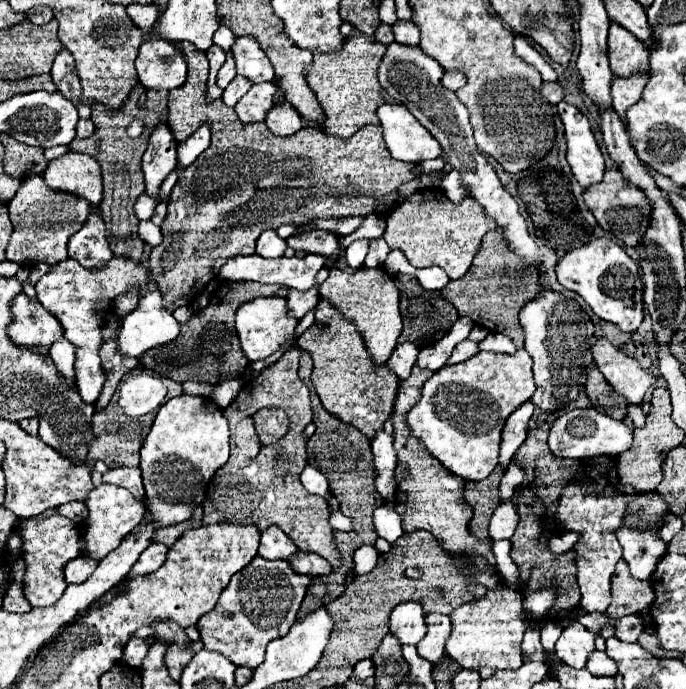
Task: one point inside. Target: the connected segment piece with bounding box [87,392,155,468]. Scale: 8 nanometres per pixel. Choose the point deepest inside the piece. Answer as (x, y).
(118, 438)

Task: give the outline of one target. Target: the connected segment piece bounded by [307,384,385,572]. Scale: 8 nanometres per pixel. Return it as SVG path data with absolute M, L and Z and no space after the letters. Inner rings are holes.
M309 384L311 390L311 404L313 404L313 424L317 426L315 434L309 438L307 442L307 456L309 456L309 464L313 464L317 470L325 472L327 480L329 480L329 488L333 492L333 496L341 502L341 512L345 516L349 516L353 520L353 530L351 532L335 532L335 542L337 548L341 552L343 558L343 572L347 572L353 564L353 552L355 548L363 546L363 544L375 544L377 534L373 528L373 510L381 504L385 504L385 500L379 500L381 496L377 494L373 480L375 480L375 468L373 468L373 454L371 454L371 442L367 436L363 436L357 428L341 422L339 418L335 418L333 414L329 414L319 396L315 394L313 384Z

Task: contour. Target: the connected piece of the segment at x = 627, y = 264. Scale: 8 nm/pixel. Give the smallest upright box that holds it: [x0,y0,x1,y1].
[555,238,643,332]

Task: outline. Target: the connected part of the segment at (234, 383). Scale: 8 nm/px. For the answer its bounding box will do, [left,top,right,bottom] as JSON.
[211,378,241,408]

